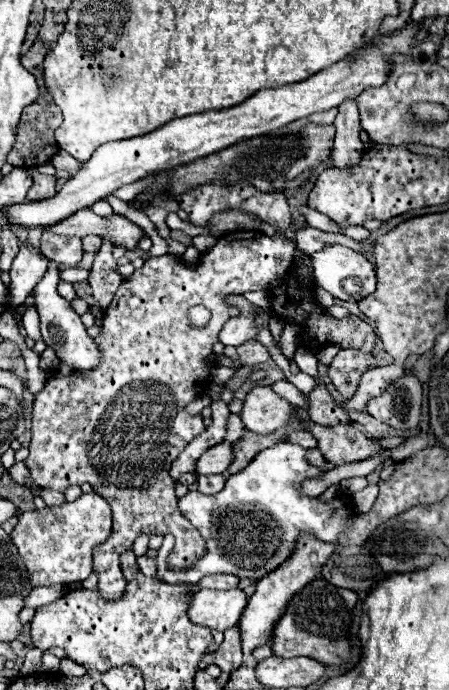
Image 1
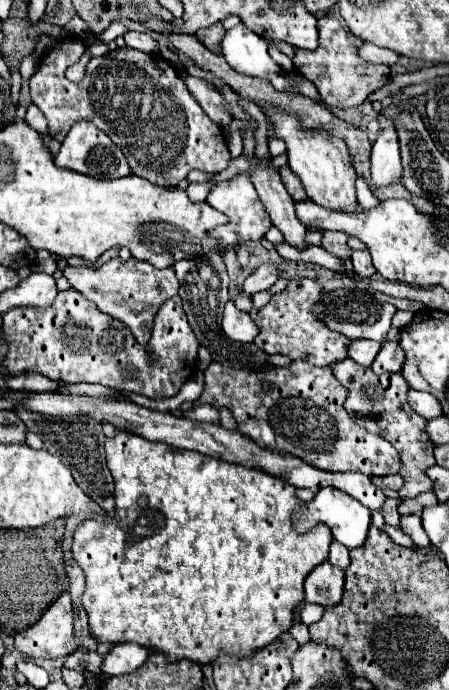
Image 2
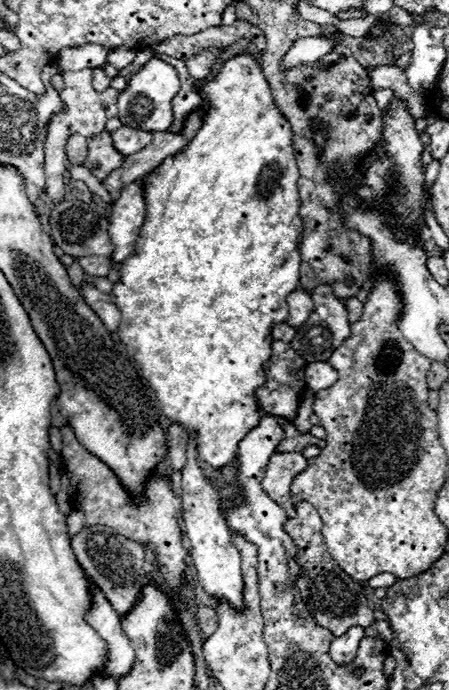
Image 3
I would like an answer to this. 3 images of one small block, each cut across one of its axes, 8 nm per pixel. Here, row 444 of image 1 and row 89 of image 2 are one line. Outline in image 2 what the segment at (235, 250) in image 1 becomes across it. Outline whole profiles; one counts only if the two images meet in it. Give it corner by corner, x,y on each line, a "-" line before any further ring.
80,38
58,42
40,60
30,78
30,96
48,120
50,138
62,142
76,122
88,120
124,152
132,174
168,190
176,188
190,170
202,170
212,176
228,168
230,152
220,126
204,114
166,60
122,46
106,56
92,58
84,80
70,82
64,72
80,60
84,50
86,44

